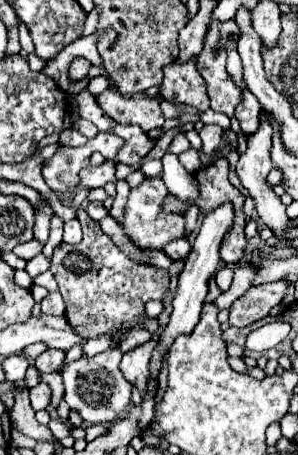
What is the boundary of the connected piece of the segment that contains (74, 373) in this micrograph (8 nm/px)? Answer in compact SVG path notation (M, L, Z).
M106 350L102 354L96 354L92 358L80 358L66 366L62 378L66 388L66 404L70 410L76 410L88 424L112 424L118 420L132 404L132 386L126 382L120 370L122 352L120 350Z

